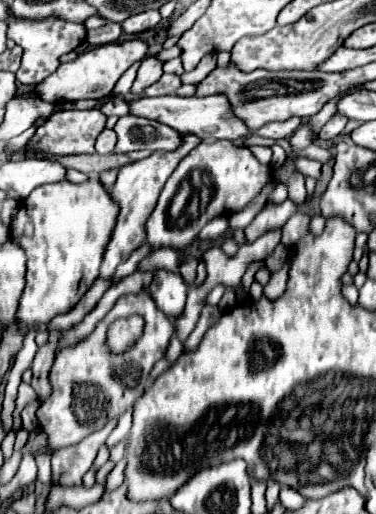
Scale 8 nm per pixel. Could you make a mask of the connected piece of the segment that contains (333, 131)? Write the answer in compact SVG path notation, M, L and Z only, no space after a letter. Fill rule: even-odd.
M333 116L333 118L321 128L319 138L321 138L321 140L335 140L335 138L343 132L345 124L347 124L347 118L343 118L343 116Z

